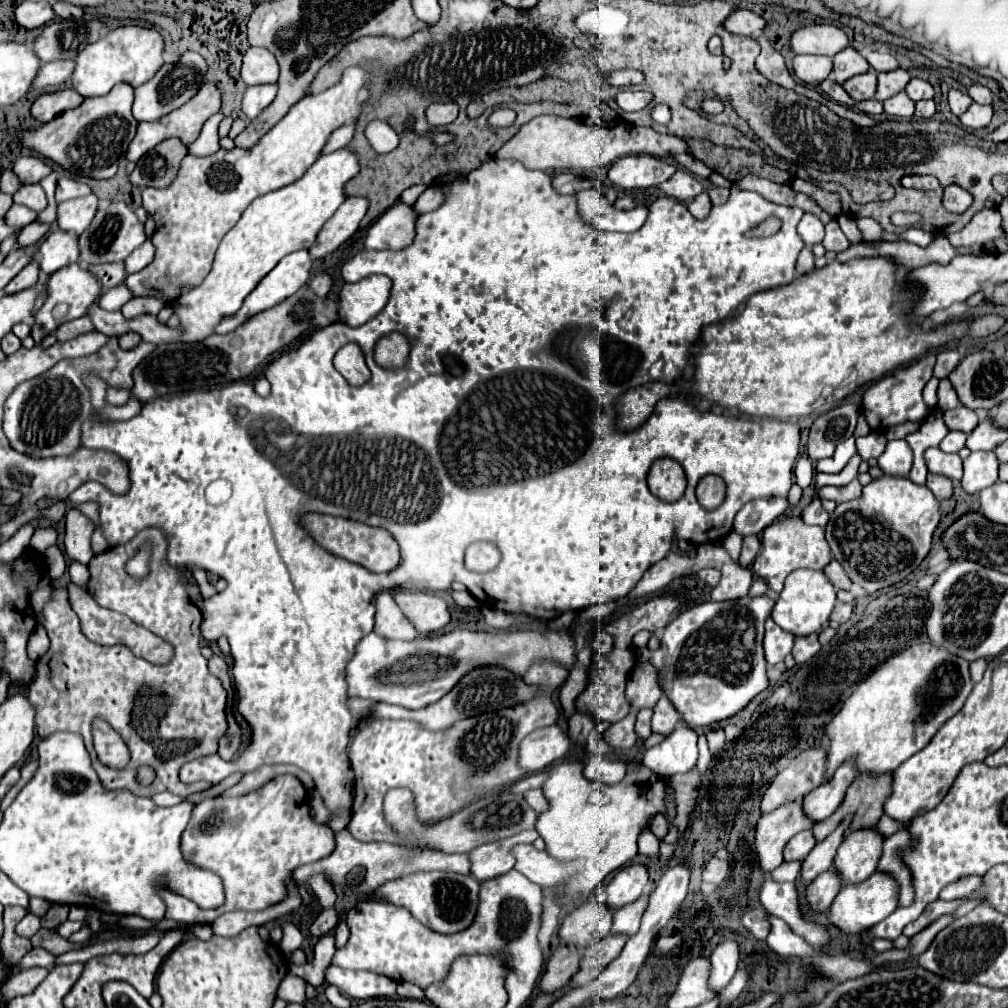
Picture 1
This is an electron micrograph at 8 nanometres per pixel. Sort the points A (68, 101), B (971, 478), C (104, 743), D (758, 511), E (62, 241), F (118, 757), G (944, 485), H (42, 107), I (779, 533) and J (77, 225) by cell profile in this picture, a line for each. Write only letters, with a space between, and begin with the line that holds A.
A H
B
C F
D
E
G
I
J

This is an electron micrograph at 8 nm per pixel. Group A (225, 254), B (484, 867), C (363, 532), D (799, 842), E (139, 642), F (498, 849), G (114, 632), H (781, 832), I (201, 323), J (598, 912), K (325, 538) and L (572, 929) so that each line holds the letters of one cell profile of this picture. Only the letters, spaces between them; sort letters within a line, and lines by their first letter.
A I
B F
C K
D
E G
H
J L

